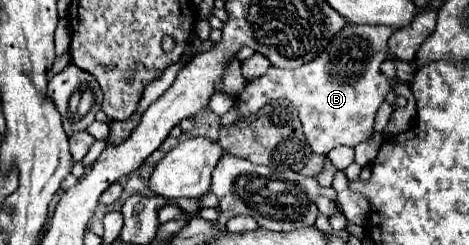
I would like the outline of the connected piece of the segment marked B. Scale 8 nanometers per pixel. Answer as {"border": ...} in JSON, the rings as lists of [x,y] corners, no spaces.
{"border":[[[346,23],[346,27],[332,37],[332,41],[324,47],[322,53],[318,53],[310,63],[298,67],[298,69],[278,69],[270,67],[262,77],[246,81],[242,93],[236,97],[238,105],[238,119],[246,119],[254,115],[258,109],[266,105],[268,99],[278,99],[284,97],[288,99],[302,121],[302,131],[304,137],[314,153],[328,153],[330,149],[338,145],[348,145],[354,147],[360,141],[366,141],[374,133],[374,115],[380,109],[380,105],[386,101],[386,95],[392,91],[394,79],[388,79],[382,75],[380,65],[388,57],[388,39],[394,33],[394,27],[386,25],[356,25],[356,23]]]}

